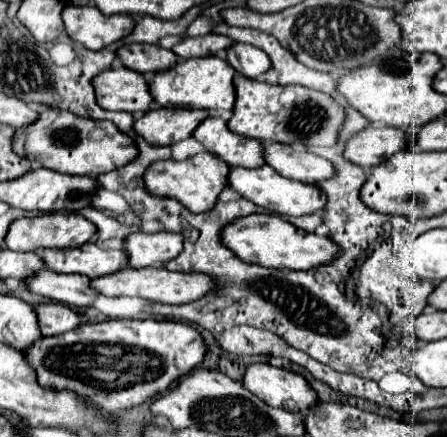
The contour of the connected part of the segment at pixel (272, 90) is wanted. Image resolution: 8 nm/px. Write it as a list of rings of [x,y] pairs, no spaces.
[[[236,75],[234,85],[236,105],[234,115],[228,121],[230,131],[266,143],[288,143],[304,147],[332,147],[338,143],[346,113],[332,95],[308,89],[304,85],[270,85],[242,75]]]

